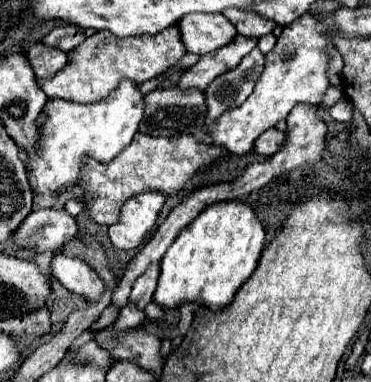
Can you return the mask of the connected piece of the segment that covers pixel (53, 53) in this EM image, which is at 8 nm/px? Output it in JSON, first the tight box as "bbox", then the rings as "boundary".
{"bbox":[27,44,67,80],"boundary":[[[33,44],[27,52],[29,62],[35,70],[37,80],[47,80],[53,78],[65,64],[67,64],[67,54],[57,50],[57,48],[49,48],[45,44]]]}

